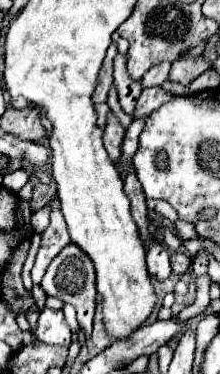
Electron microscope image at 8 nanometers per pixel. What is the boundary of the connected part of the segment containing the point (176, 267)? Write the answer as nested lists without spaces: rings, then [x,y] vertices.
[[[176,251],[176,253],[170,255],[170,263],[172,263],[172,271],[178,273],[178,275],[182,275],[182,273],[188,271],[188,267],[190,267],[192,261],[190,261],[190,257],[186,257],[182,251]]]

